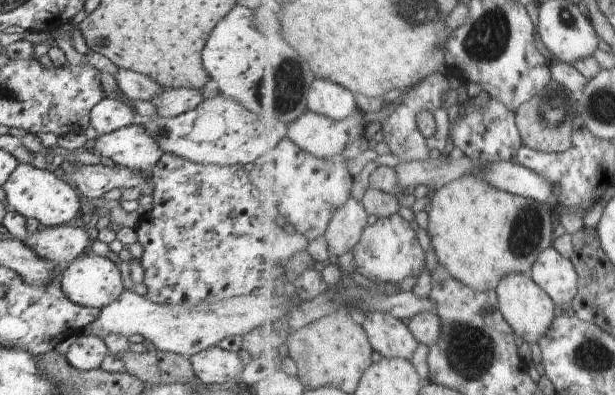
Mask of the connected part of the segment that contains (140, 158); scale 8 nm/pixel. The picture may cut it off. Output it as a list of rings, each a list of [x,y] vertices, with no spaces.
[[[134,123],[99,136],[89,143],[87,149],[101,157],[109,157],[117,166],[149,173],[164,154],[161,146],[156,145],[156,139],[141,124]]]

